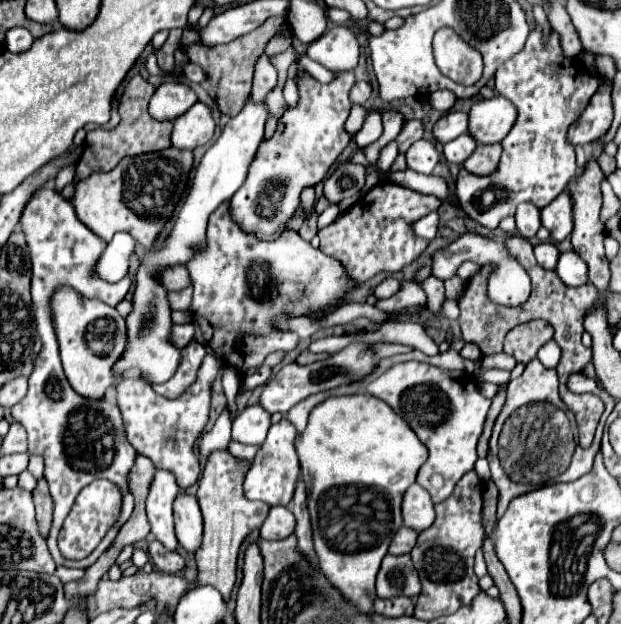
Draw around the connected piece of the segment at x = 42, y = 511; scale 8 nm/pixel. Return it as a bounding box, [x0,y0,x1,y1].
[32,480,53,538]

